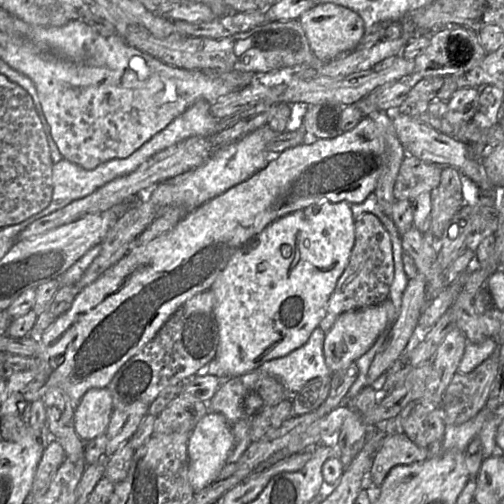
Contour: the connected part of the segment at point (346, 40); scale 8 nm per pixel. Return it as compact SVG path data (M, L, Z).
M334 3L313 6L301 14L298 22L304 30L313 55L323 63L354 50L364 36L364 23L360 16L351 9Z

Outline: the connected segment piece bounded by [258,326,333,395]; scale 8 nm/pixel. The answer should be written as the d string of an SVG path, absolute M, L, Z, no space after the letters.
M318 326L301 347L285 356L264 362L258 369L276 378L287 394L293 395L310 379L333 375L323 355L324 337L323 330Z

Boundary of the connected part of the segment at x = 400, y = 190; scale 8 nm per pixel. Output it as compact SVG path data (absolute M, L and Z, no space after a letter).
M405 156L405 158L403 158L400 164L400 167L399 167L399 170L395 179L395 183L393 186L393 196L394 196L395 202L398 200L402 200L402 199L409 199L409 198L417 197L419 194L423 192L430 192L431 199L432 199L432 191L434 188L437 188L437 186L439 185L440 173L441 173L441 167L439 166L422 162L414 157Z

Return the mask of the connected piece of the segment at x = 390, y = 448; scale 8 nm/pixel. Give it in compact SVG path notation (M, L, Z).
M393 432L382 441L372 459L371 482L381 487L388 473L395 466L410 465L427 459L427 448L417 445L402 432Z

